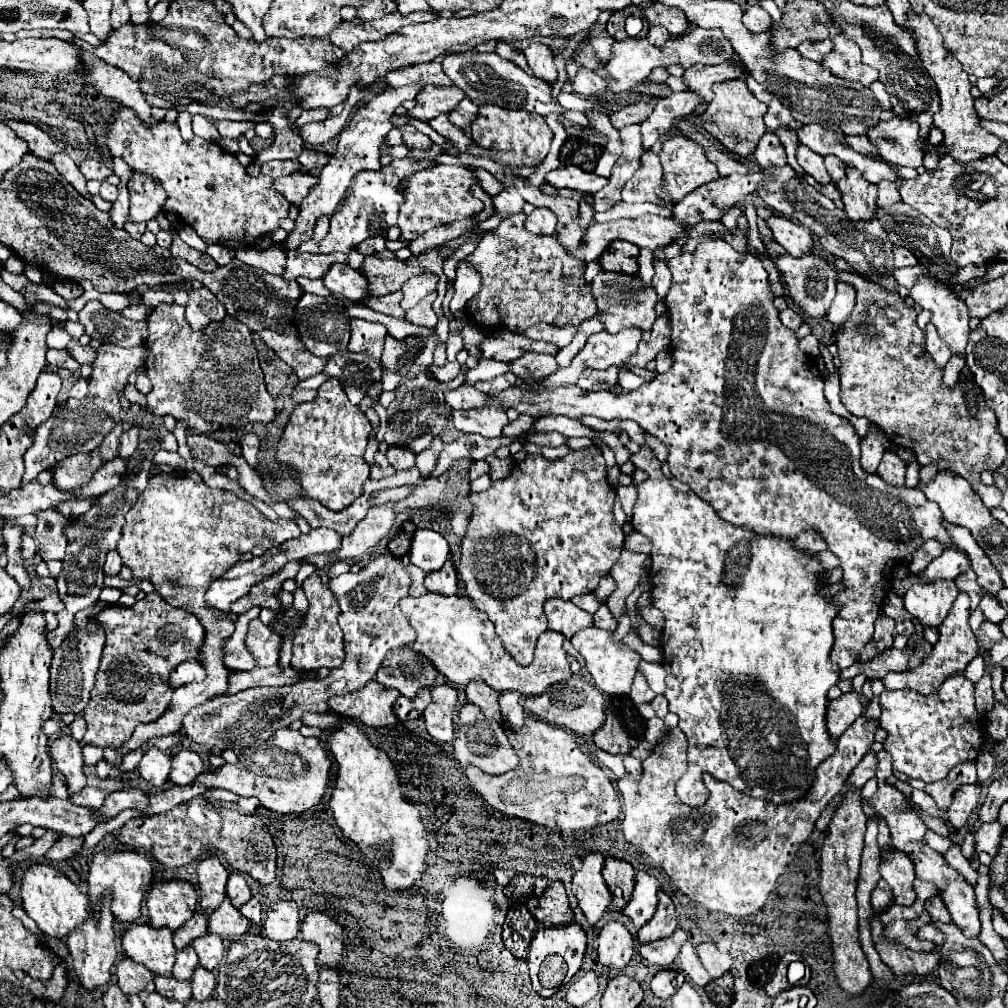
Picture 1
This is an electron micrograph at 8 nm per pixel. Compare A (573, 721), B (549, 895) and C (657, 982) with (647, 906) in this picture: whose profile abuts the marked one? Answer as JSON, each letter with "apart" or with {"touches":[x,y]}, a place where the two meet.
{"A":"apart","B":"apart","C":"apart"}

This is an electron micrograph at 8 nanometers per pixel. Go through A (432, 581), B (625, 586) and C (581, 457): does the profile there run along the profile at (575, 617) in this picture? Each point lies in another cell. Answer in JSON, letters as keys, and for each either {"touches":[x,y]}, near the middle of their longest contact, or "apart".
{"A":"apart","B":"apart","C":{"touches":[545,612]}}

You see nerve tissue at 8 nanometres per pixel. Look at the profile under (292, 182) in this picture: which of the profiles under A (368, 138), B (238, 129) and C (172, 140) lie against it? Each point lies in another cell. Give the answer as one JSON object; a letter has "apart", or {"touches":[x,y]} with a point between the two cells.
{"A":{"touches":[308,193]},"B":"apart","C":{"touches":[280,193]}}

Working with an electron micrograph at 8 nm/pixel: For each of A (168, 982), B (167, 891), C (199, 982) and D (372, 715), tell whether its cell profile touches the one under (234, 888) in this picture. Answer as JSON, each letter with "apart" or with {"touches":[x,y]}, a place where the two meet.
{"A":"apart","B":"apart","C":"apart","D":"apart"}

